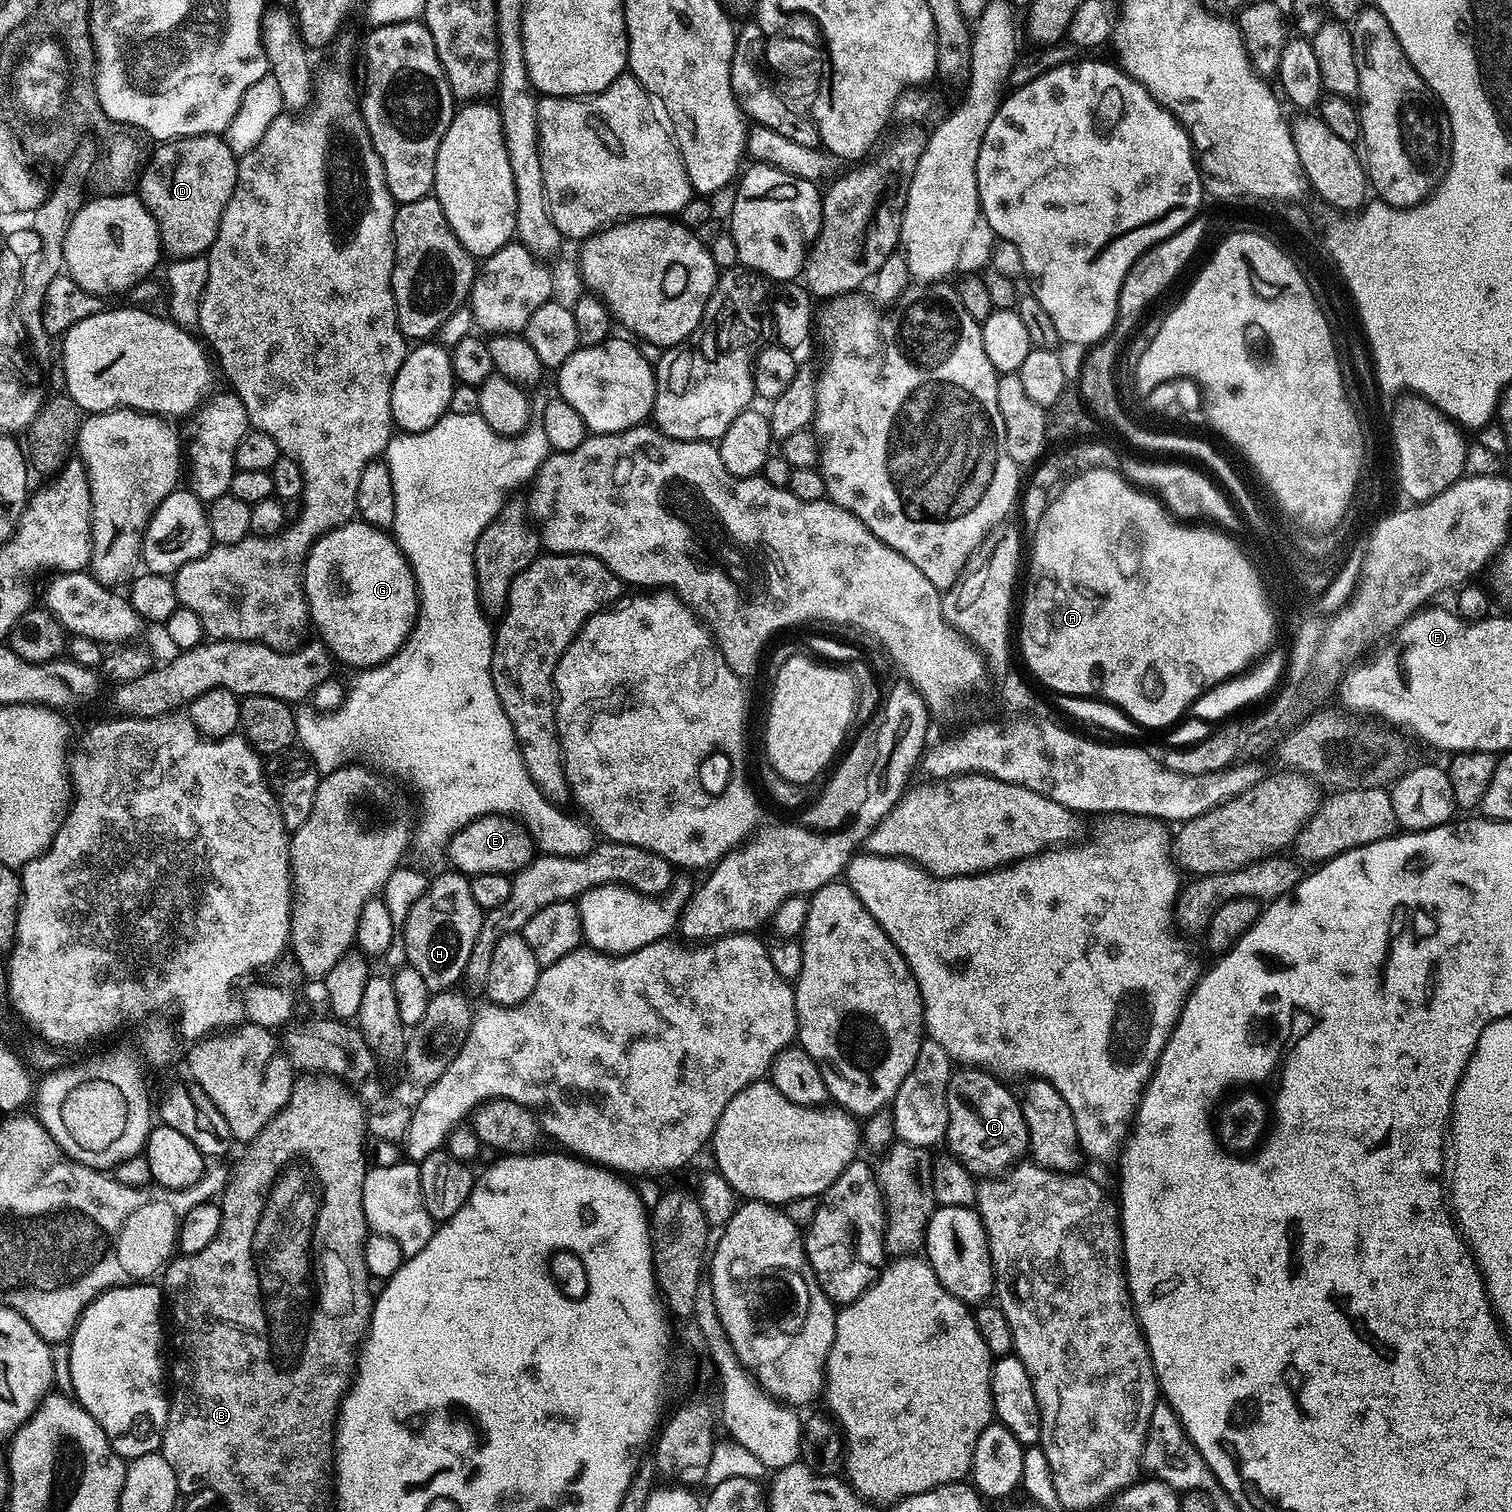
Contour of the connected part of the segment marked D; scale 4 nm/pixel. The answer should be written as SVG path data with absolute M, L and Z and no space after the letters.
M219 135L182 136L159 145L140 176L138 195L160 231L160 246L172 258L203 257L218 234L226 202L234 194L237 157Z

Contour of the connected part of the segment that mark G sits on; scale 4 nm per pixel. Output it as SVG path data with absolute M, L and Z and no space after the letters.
M359 518L330 530L312 545L304 564L304 593L311 623L320 631L319 639L337 661L340 659L349 664L352 670L374 668L399 652L416 625L420 606L408 557L385 529L365 524Z

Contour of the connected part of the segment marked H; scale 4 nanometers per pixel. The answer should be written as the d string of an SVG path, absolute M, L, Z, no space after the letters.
M447 870L429 883L425 892L409 910L403 924L407 963L422 978L426 978L429 993L451 989L461 983L466 962L470 962L470 950L478 938L478 930L484 921L484 912L474 902L470 891L470 879L463 872Z

